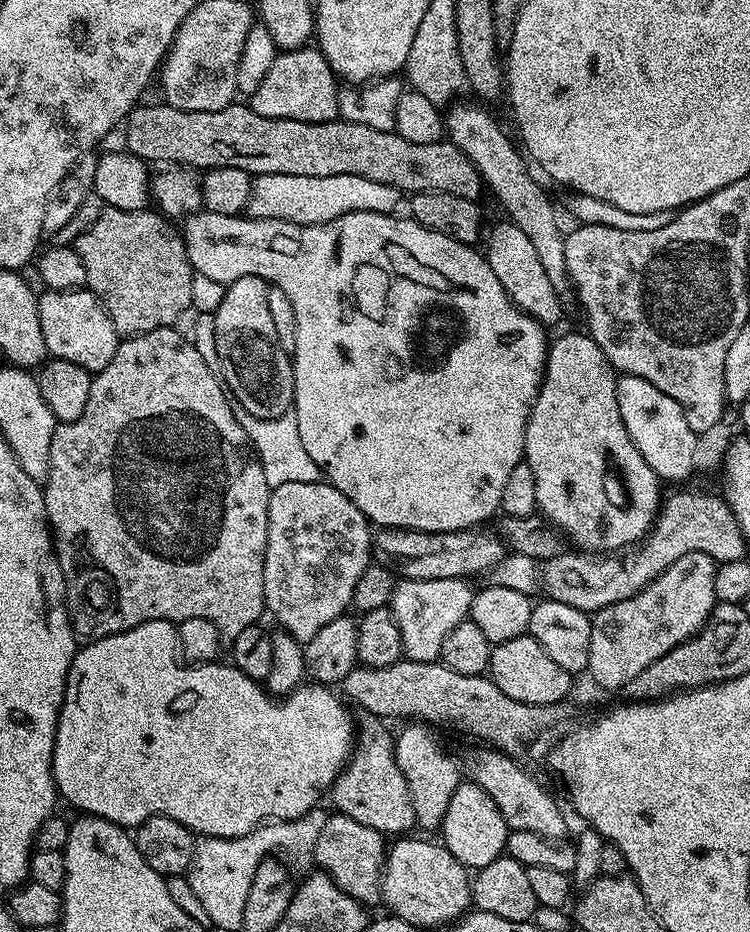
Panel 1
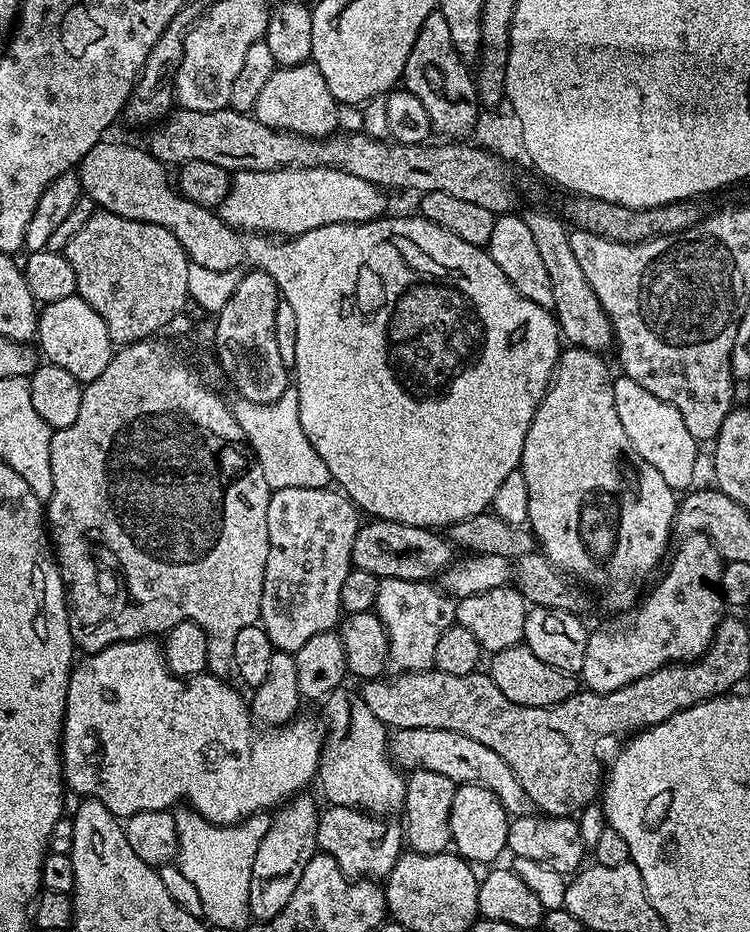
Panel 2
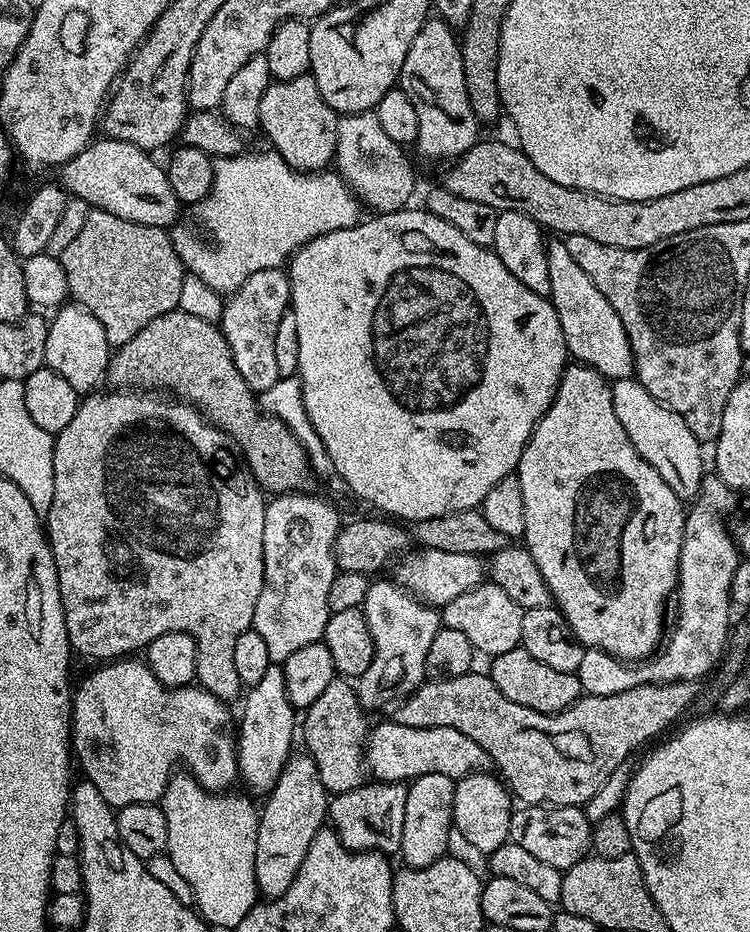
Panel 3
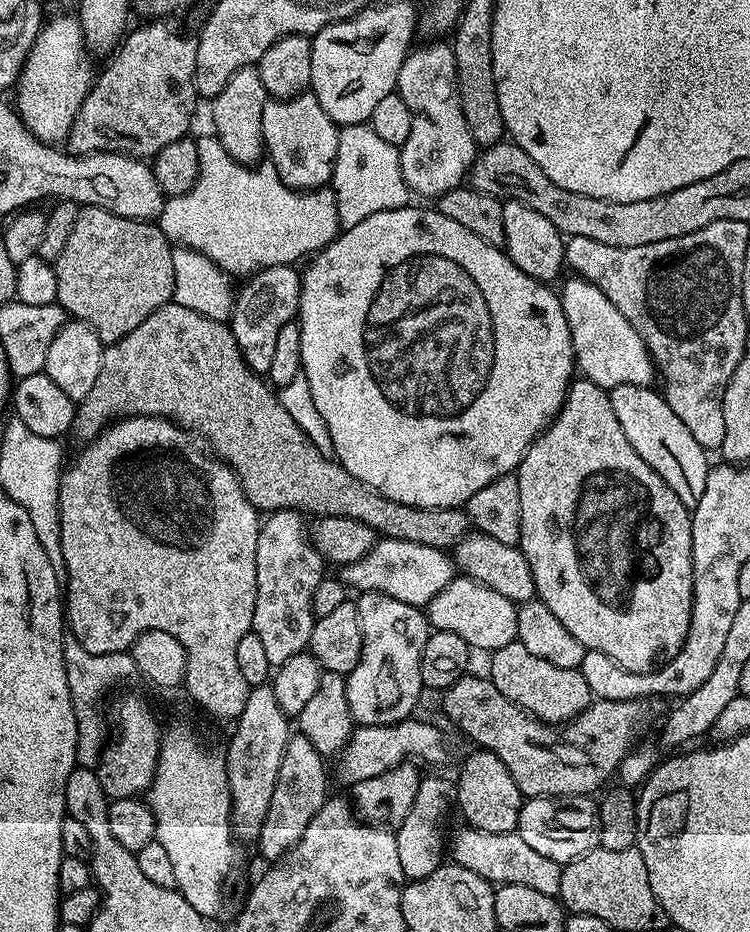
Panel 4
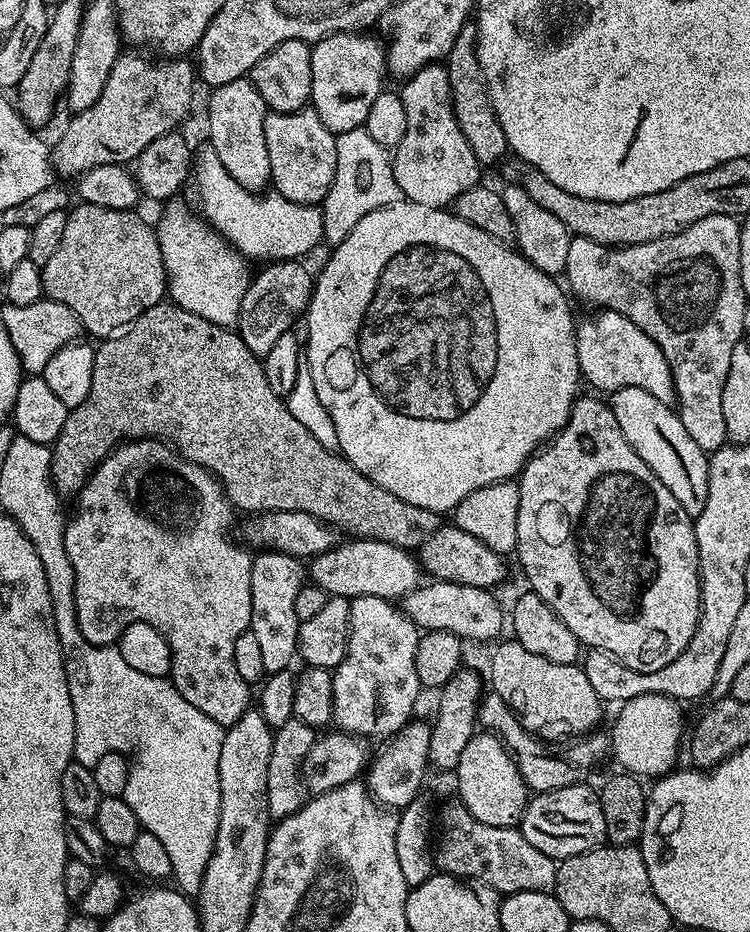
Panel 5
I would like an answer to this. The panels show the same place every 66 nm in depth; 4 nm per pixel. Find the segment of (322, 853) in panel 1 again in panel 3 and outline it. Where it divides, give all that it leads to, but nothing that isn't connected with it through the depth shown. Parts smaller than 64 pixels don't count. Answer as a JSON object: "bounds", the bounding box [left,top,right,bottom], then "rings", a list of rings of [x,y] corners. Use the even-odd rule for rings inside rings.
{"bounds":[328,782,410,853],"rings":[[[365,782],[359,788],[333,795],[328,801],[328,820],[336,836],[352,852],[399,853],[406,840],[404,823],[410,820],[409,785],[404,782]]]}

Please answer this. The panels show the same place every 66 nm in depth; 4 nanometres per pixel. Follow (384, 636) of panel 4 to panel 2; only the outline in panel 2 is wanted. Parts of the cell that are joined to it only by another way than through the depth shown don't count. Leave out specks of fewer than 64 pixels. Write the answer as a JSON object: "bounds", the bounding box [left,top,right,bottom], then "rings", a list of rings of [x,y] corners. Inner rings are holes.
{"bounds":[376,578,457,673],"rings":[[[383,578],[376,599],[376,617],[388,635],[388,662],[393,673],[426,672],[434,665],[438,638],[456,623],[457,601],[435,583]]]}

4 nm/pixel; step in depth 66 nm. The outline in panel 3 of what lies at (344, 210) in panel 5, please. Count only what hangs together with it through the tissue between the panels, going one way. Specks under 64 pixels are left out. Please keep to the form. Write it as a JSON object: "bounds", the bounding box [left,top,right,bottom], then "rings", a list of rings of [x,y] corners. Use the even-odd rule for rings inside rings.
{"bounds":[334,111,416,213],"rings":[[[375,111],[353,112],[341,115],[338,119],[338,134],[336,135],[336,155],[334,157],[335,171],[348,183],[352,193],[365,209],[373,208],[373,213],[399,212],[409,203],[408,200],[416,192],[416,172],[408,161],[405,149],[394,138],[389,138],[382,130]]]}

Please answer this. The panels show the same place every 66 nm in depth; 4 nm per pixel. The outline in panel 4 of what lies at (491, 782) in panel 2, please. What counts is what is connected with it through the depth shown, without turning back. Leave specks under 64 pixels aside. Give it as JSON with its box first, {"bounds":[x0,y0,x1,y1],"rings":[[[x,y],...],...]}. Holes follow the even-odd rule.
{"bounds":[335,719,448,786],"rings":[[[416,719],[400,720],[397,724],[353,727],[350,738],[340,749],[335,761],[337,778],[345,786],[351,786],[363,780],[378,778],[378,774],[384,774],[386,770],[408,761],[419,762],[421,765],[442,763],[448,756],[447,738],[434,725]]]}

